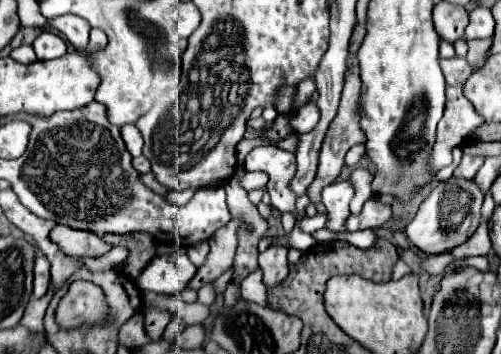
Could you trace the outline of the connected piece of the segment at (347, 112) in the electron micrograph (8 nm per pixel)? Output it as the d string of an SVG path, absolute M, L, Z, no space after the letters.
M353 58L353 70L349 72L347 80L345 80L345 86L343 86L343 92L341 92L341 102L339 102L339 110L337 110L337 116L333 118L333 122L329 124L329 130L327 130L327 136L323 140L323 146L321 146L321 156L319 156L319 170L317 170L317 176L313 180L313 184L307 188L307 196L313 204L319 204L321 202L321 190L329 184L333 184L337 180L337 176L341 174L341 168L345 164L345 154L351 146L355 144L363 144L365 142L365 134L357 122L357 98L359 98L359 92L361 92L361 80L359 80L359 74L357 74L357 58Z

